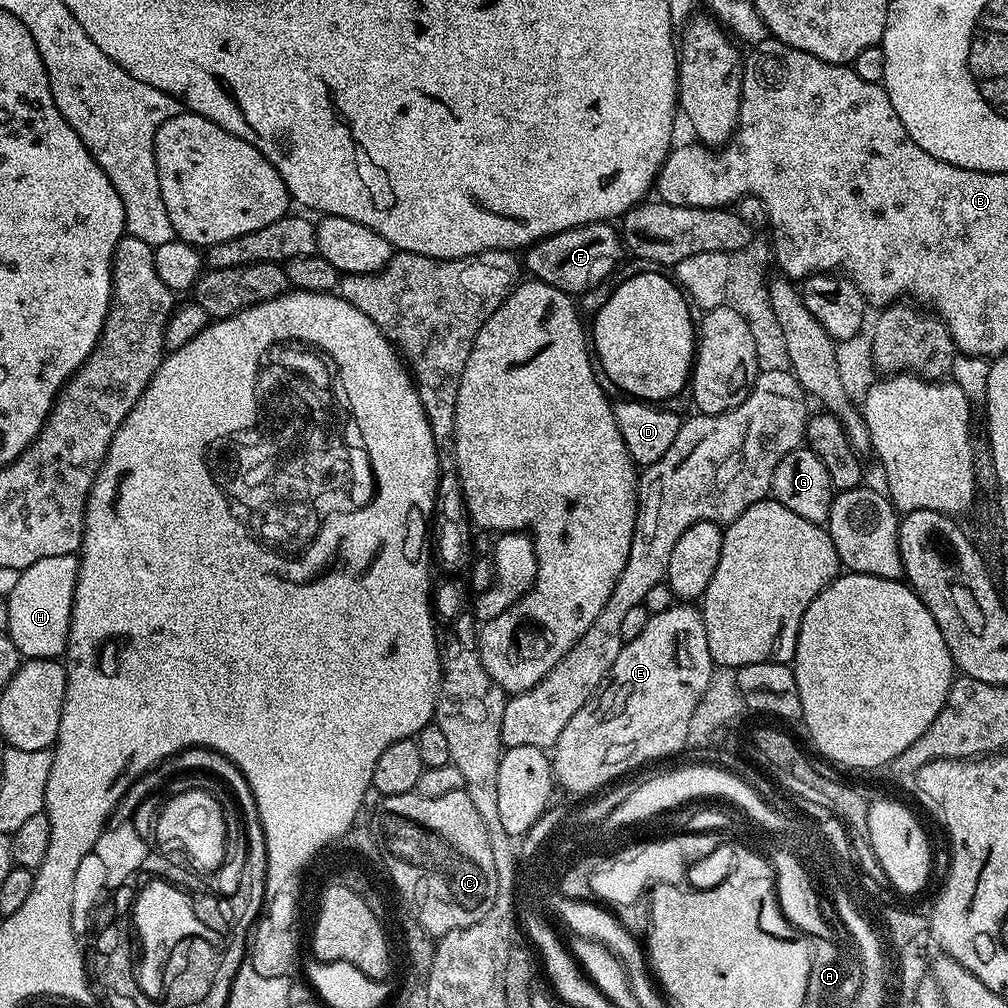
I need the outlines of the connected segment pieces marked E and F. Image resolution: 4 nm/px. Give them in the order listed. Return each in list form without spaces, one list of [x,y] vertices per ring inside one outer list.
[[[688,602],[672,603],[676,604],[649,615],[642,634],[627,641],[620,649],[599,692],[588,699],[586,706],[582,706],[582,710],[578,710],[578,714],[574,714],[570,722],[566,722],[566,730],[562,730],[558,742],[550,752],[552,770],[559,787],[561,784],[568,792],[596,794],[603,784],[610,783],[615,776],[620,776],[647,760],[660,760],[663,756],[672,756],[686,748],[690,718],[711,684],[714,665],[710,658],[710,646],[706,642],[701,609]]]
[[[608,222],[599,224],[583,224],[574,226],[570,230],[562,230],[553,236],[544,236],[538,243],[528,245],[522,256],[522,264],[528,268],[533,277],[541,280],[543,284],[554,286],[558,290],[569,294],[583,294],[588,292],[595,284],[601,284],[603,280],[609,279],[620,260],[620,255],[625,255],[626,249],[622,243],[622,236],[619,231],[612,229],[613,225]]]

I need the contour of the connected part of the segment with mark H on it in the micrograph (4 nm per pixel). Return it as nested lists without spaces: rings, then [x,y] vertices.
[[[58,554],[58,558],[42,558],[34,566],[23,569],[6,593],[10,622],[6,629],[9,638],[18,646],[21,657],[30,660],[51,660],[65,655],[68,631],[72,621],[72,603],[80,577],[80,557]]]

